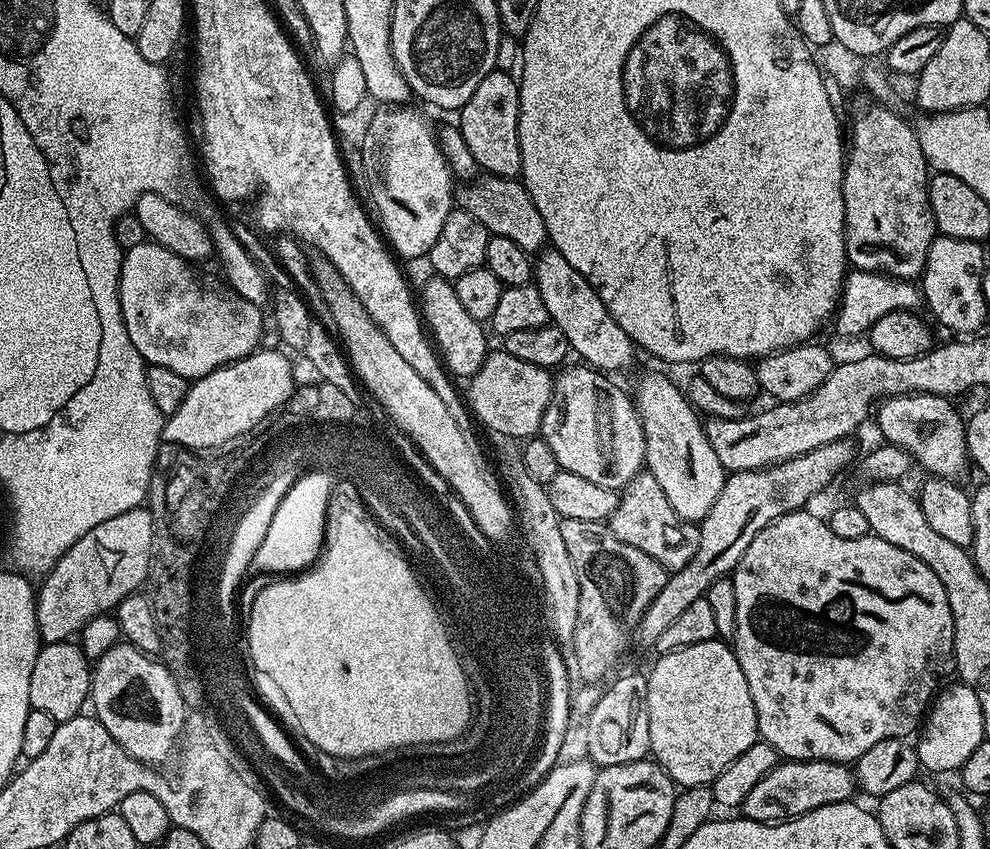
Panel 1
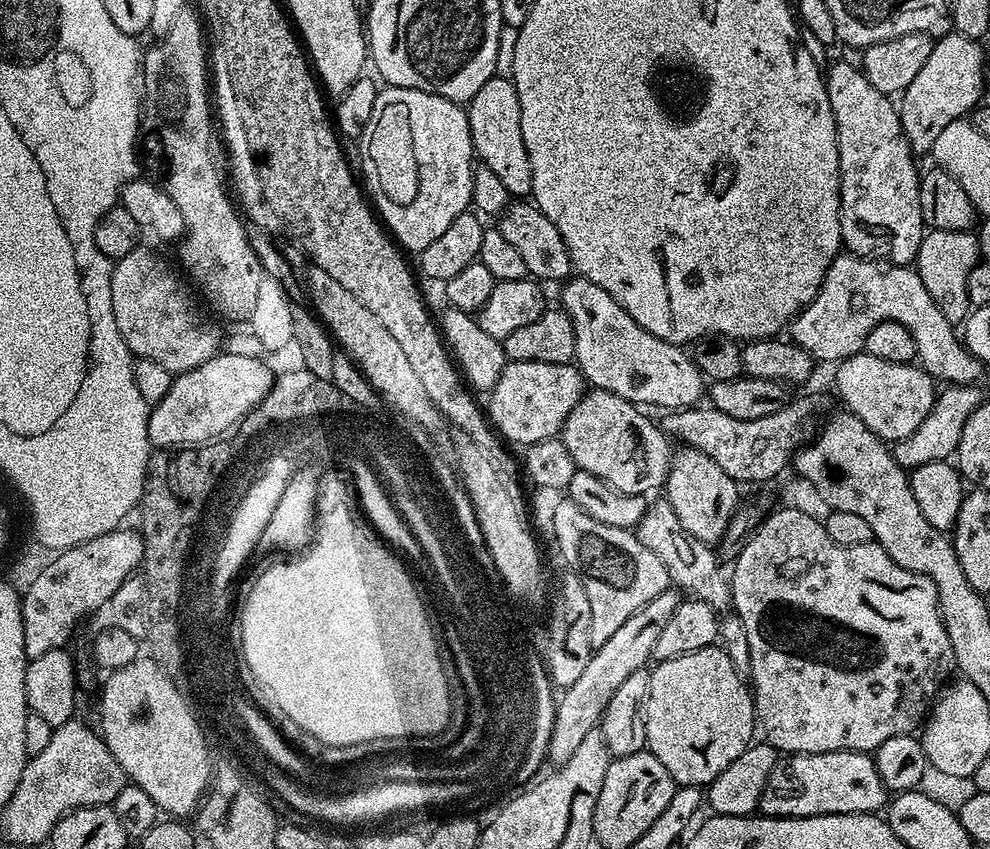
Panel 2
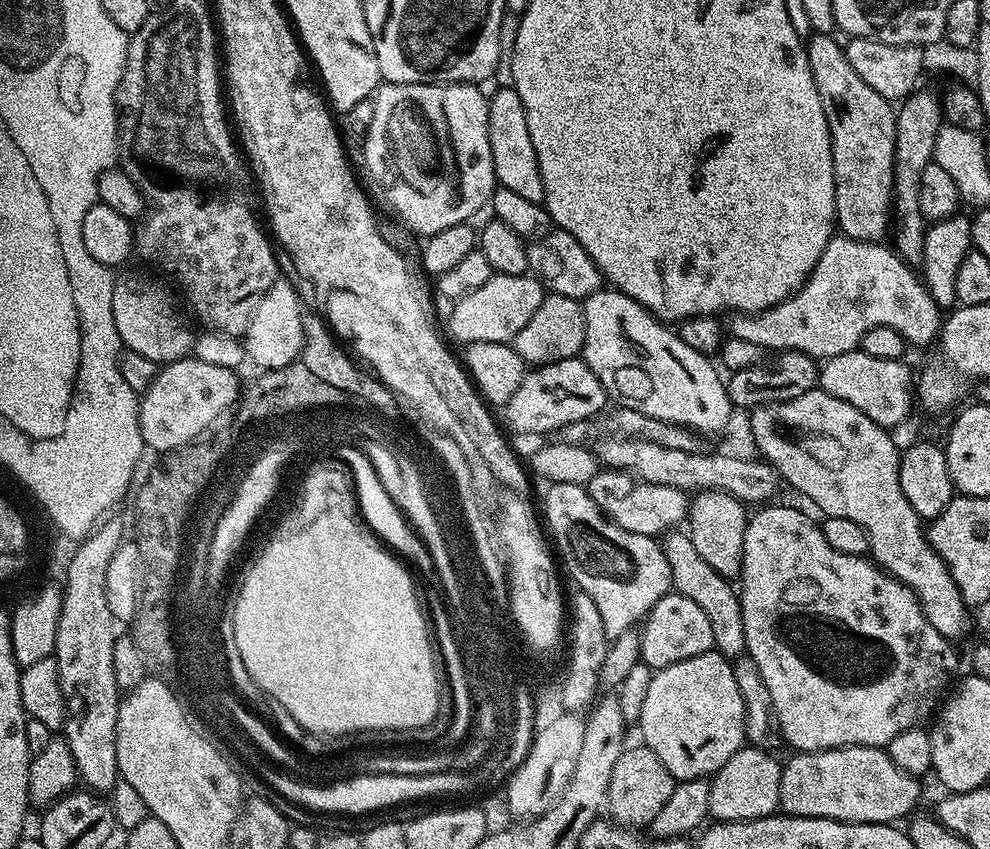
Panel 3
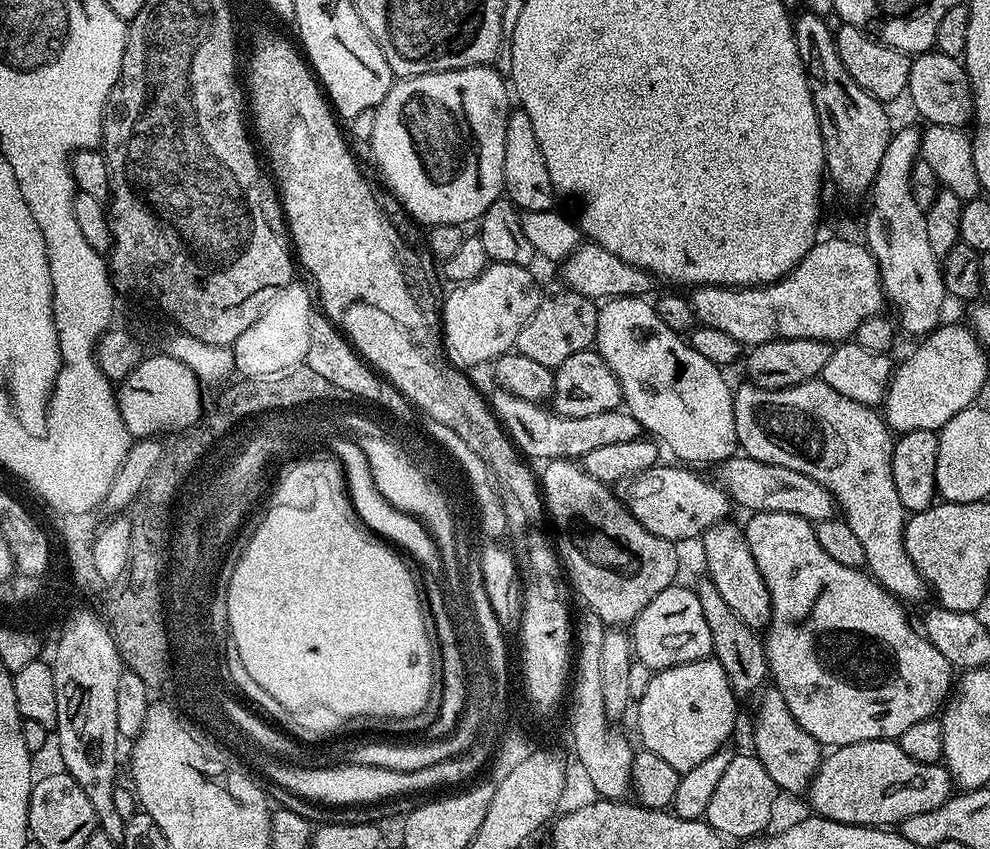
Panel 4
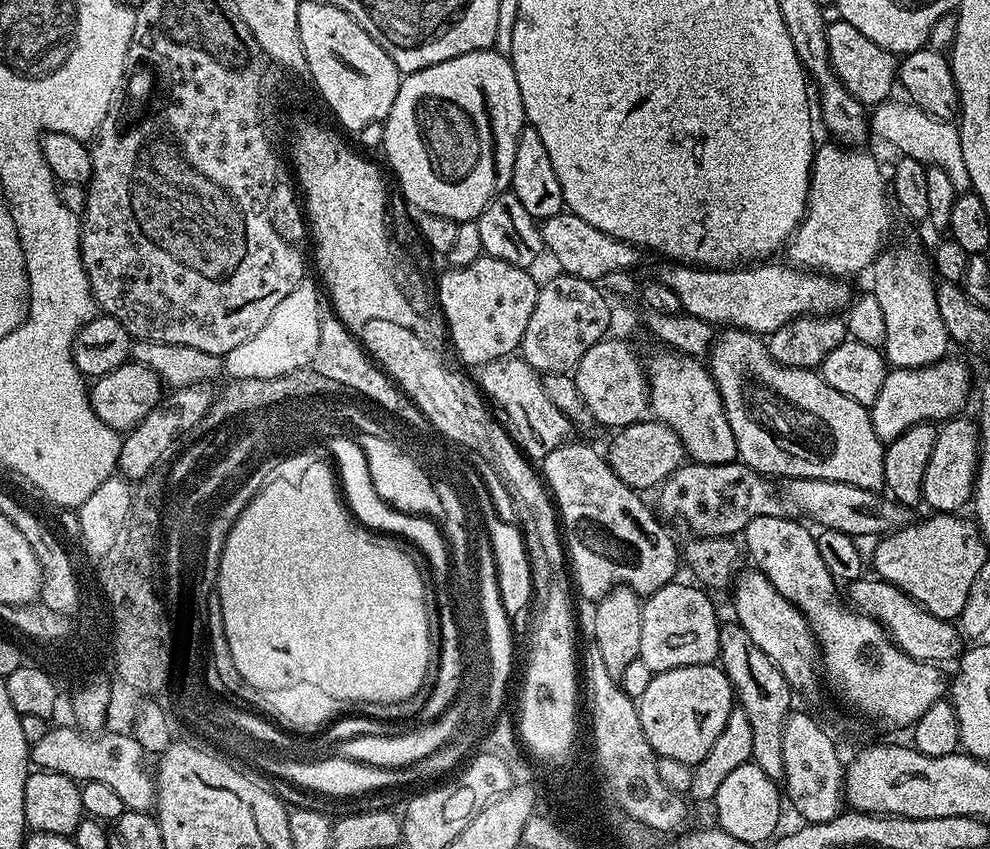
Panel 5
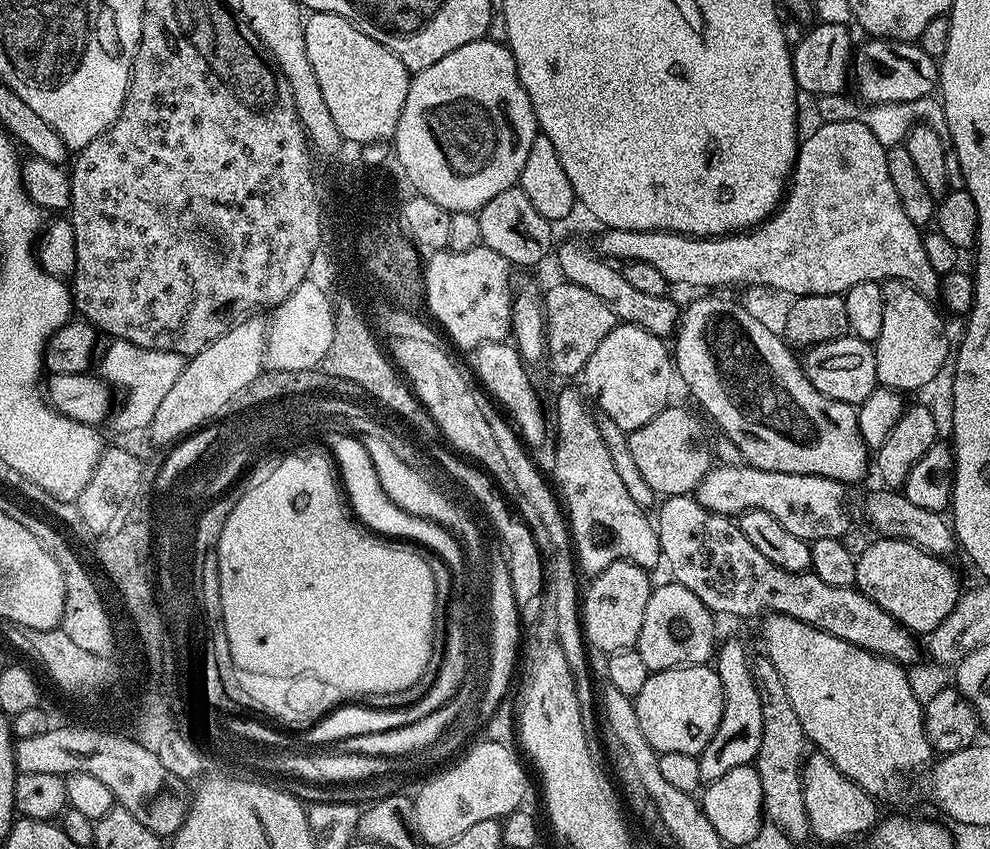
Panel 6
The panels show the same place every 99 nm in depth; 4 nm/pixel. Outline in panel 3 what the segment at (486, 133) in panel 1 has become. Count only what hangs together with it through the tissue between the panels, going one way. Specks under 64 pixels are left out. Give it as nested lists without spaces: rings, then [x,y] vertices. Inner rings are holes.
[[[497,87],[488,102],[488,133],[490,134],[490,154],[494,154],[494,174],[499,187],[514,190],[514,194],[527,198],[529,202],[543,204],[544,187],[542,174],[538,170],[538,154],[534,154],[534,142],[530,142],[530,129],[526,126],[526,110],[522,98],[518,98],[515,88]]]

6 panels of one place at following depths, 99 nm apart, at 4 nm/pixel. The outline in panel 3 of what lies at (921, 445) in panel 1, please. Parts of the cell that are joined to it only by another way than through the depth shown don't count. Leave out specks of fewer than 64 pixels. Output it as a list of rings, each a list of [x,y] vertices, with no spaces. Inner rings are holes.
[[[859,350],[838,354],[823,361],[818,384],[825,392],[834,394],[834,398],[850,402],[854,410],[862,410],[862,414],[866,414],[866,418],[873,422],[878,422],[878,426],[896,430],[911,414],[912,404],[914,408],[914,372],[904,363],[903,359],[874,358]]]

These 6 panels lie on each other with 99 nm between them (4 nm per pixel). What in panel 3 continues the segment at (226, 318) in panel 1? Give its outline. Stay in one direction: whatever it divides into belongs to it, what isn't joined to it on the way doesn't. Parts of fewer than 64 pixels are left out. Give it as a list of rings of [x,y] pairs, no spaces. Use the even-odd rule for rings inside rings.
[[[124,276],[112,285],[114,326],[118,326],[121,345],[134,354],[150,358],[157,366],[185,359],[194,348],[194,332],[180,317],[172,296],[160,284],[144,276]]]

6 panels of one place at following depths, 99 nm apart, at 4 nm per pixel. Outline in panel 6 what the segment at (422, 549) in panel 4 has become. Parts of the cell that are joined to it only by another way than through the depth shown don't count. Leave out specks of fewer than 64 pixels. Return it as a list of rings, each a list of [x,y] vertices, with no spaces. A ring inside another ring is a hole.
[[[331,434],[326,440],[327,443],[330,443],[332,453],[330,450],[329,453],[335,462],[345,497],[348,499],[353,515],[369,531],[386,538],[405,540],[417,545],[422,544],[423,549],[438,555],[444,564],[448,566],[453,585],[458,588],[463,586],[466,582],[466,576],[464,576],[466,557],[459,540],[452,536],[449,531],[446,531],[444,527],[440,527],[428,519],[410,515],[408,512],[401,510],[396,503],[390,502],[389,496],[382,489],[381,482],[378,481],[377,470],[374,469],[370,454],[366,453],[366,448],[360,438],[340,437]]]

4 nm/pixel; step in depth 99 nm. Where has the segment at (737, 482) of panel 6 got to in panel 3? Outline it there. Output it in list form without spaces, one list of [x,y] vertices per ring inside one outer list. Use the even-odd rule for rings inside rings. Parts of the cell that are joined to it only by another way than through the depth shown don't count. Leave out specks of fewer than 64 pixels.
[[[610,467],[594,474],[586,487],[590,498],[594,498],[605,516],[622,530],[630,530],[630,534],[656,538],[665,532],[673,531],[688,519],[690,496],[683,488],[660,486],[646,480],[638,482],[635,475]]]

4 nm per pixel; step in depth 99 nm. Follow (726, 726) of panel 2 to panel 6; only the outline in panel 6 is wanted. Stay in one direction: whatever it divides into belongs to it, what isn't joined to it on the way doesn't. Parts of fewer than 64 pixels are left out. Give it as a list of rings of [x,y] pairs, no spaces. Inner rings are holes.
[[[691,664],[651,673],[646,686],[635,696],[638,726],[646,734],[646,742],[663,754],[690,754],[699,757],[700,751],[714,738],[718,722],[722,722],[724,691],[715,667],[708,664]]]

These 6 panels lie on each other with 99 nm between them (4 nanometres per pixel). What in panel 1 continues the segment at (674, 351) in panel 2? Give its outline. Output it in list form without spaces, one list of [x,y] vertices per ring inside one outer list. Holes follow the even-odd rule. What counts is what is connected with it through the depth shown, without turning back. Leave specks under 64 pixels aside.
[[[548,246],[535,257],[534,260],[534,283],[536,289],[542,294],[542,302],[546,302],[548,319],[551,323],[566,334],[566,342],[573,353],[581,356],[587,367],[595,368],[605,374],[616,374],[623,368],[628,368],[636,360],[638,349],[631,338],[614,322],[610,310],[598,298],[594,286],[562,258],[556,249]]]

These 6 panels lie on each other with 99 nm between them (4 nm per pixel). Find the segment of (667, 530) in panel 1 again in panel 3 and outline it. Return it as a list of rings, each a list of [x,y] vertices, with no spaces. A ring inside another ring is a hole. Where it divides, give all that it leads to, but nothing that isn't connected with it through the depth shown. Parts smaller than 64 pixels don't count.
[[[673,530],[663,533],[662,547],[666,562],[670,562],[672,588],[690,598],[690,602],[698,602],[698,606],[702,606],[702,611],[706,613],[706,618],[710,618],[715,651],[729,658],[745,655],[742,606],[737,589],[722,574],[718,574],[718,570],[714,570],[714,566],[710,566],[710,562],[706,562],[702,554],[698,554],[687,531]]]

